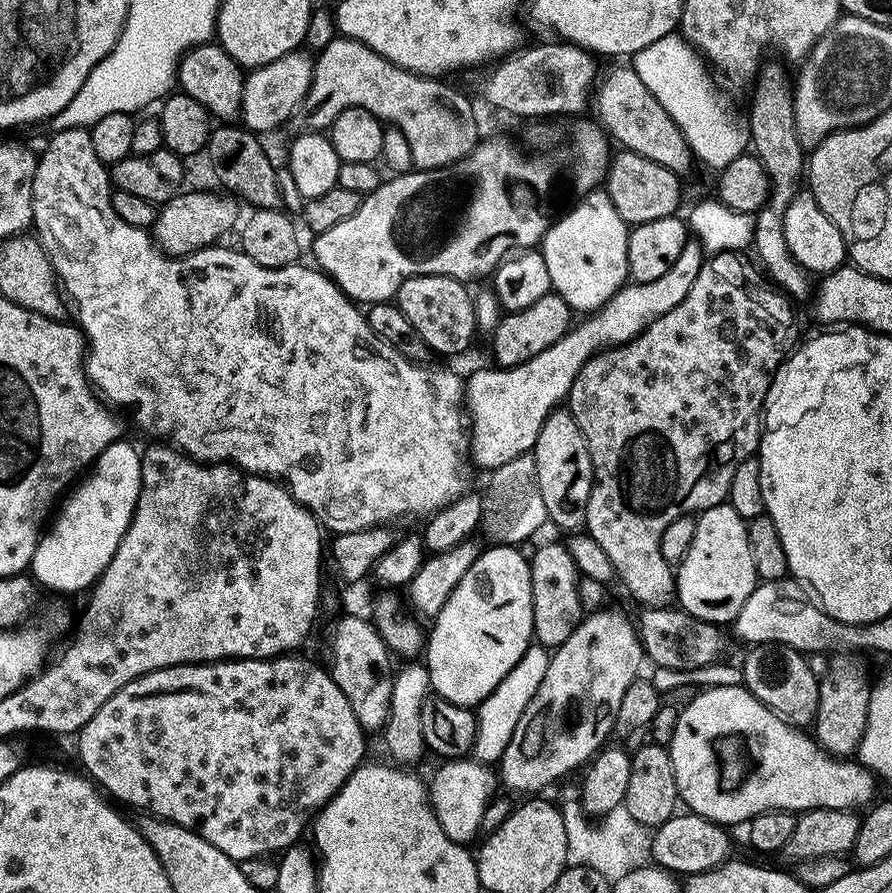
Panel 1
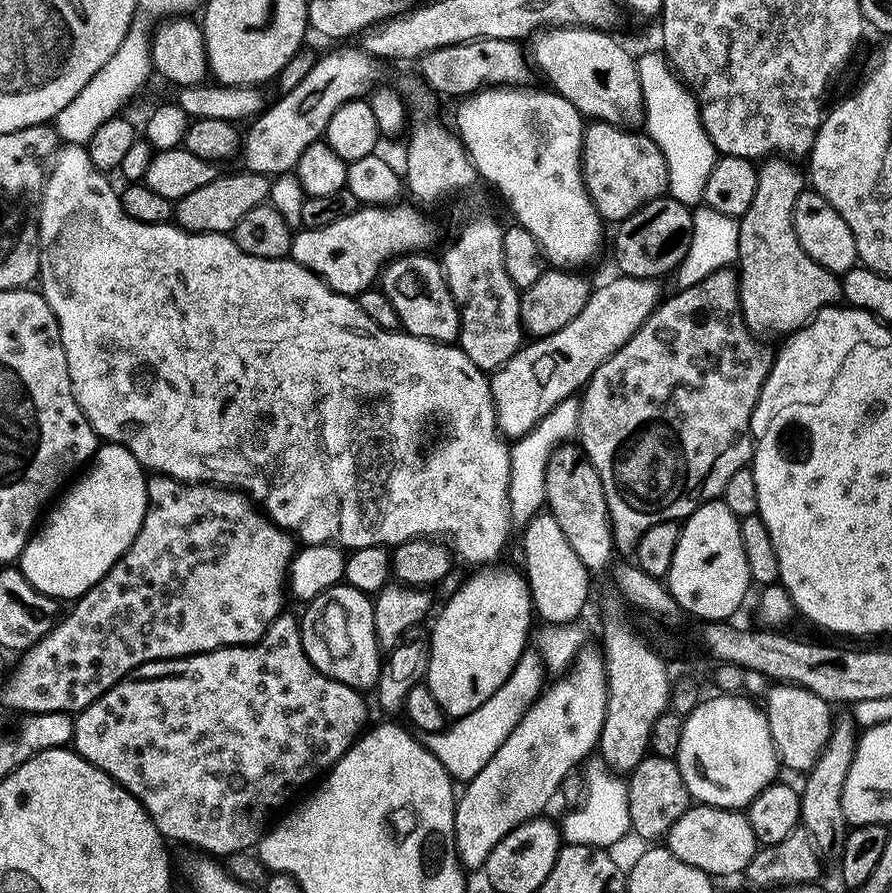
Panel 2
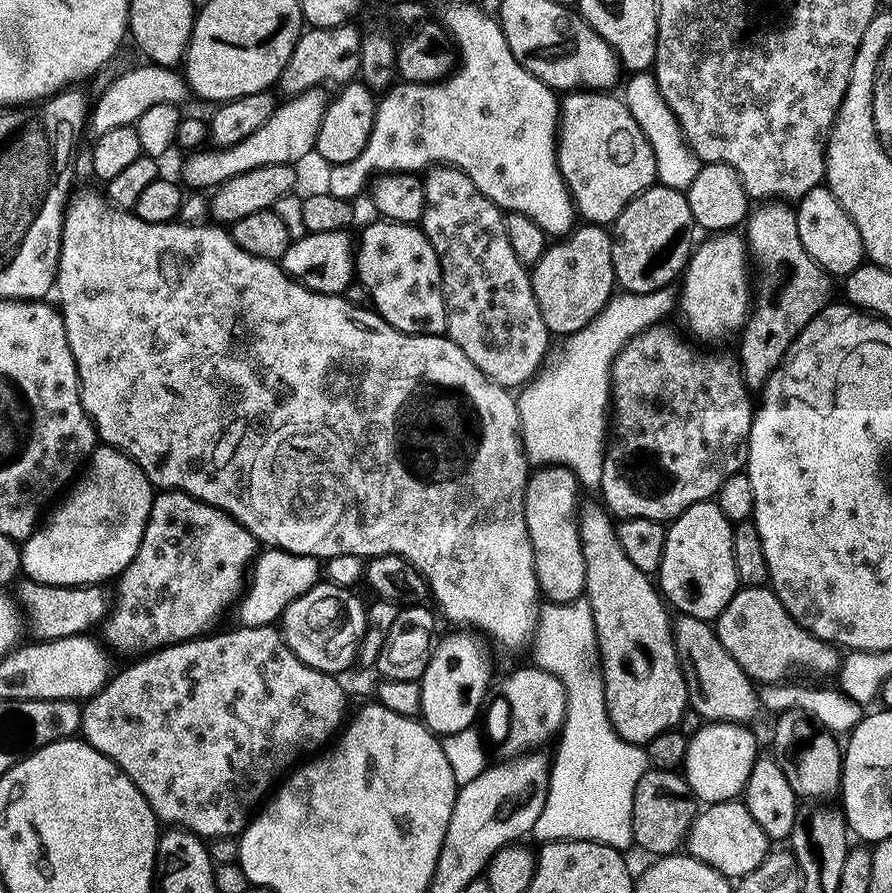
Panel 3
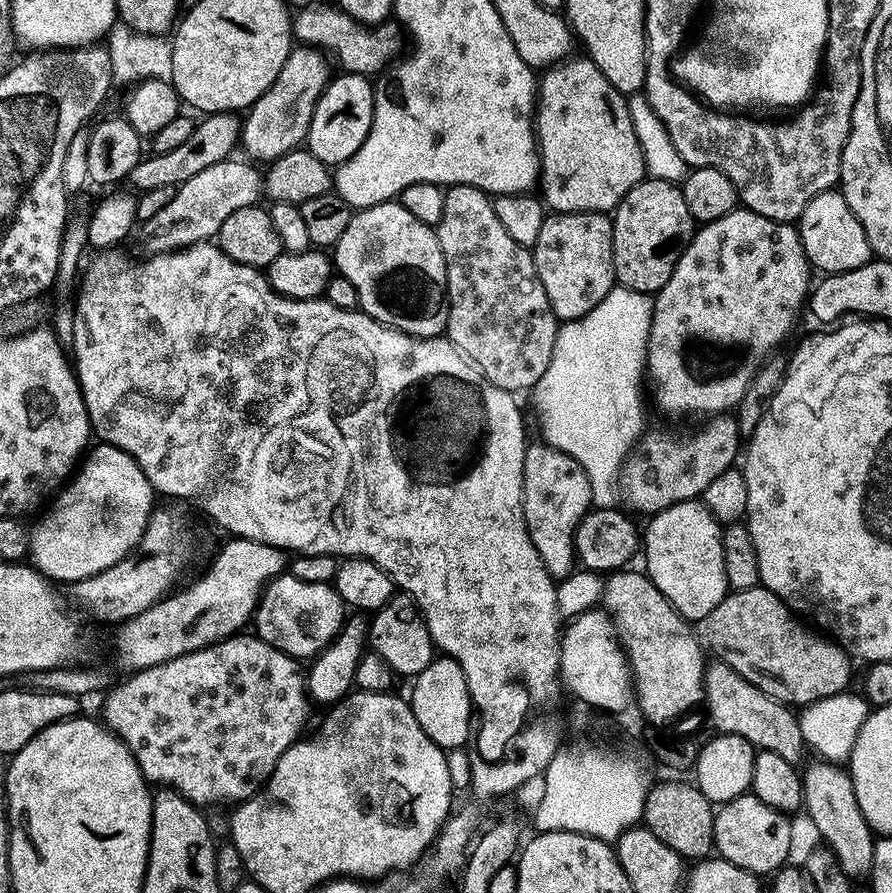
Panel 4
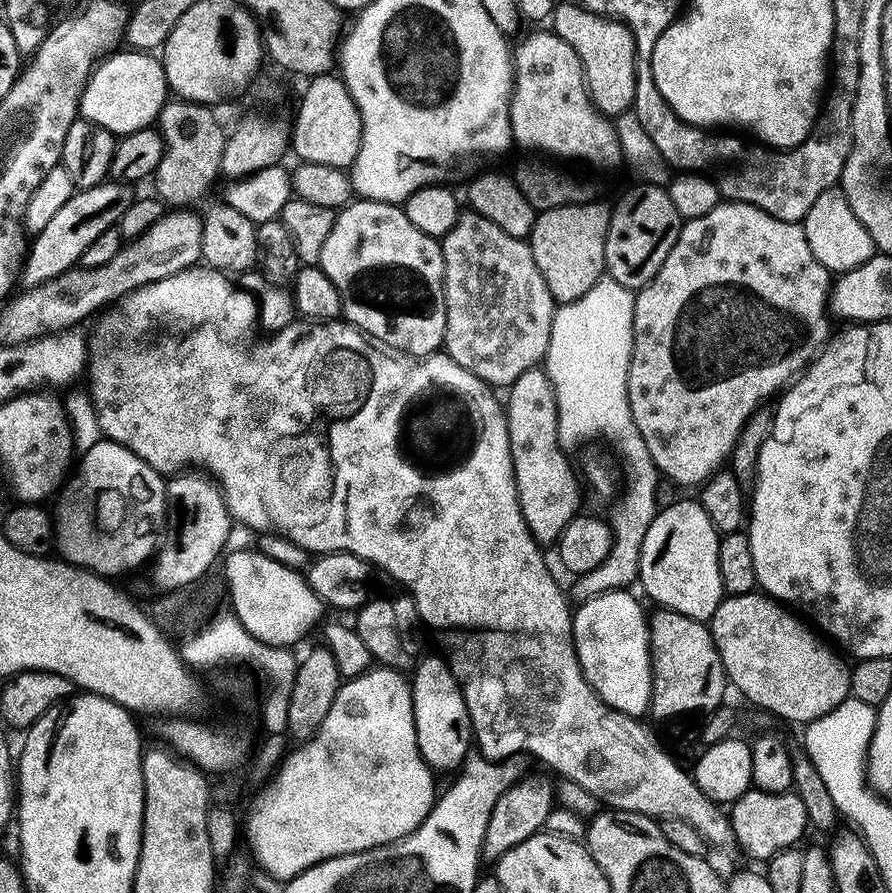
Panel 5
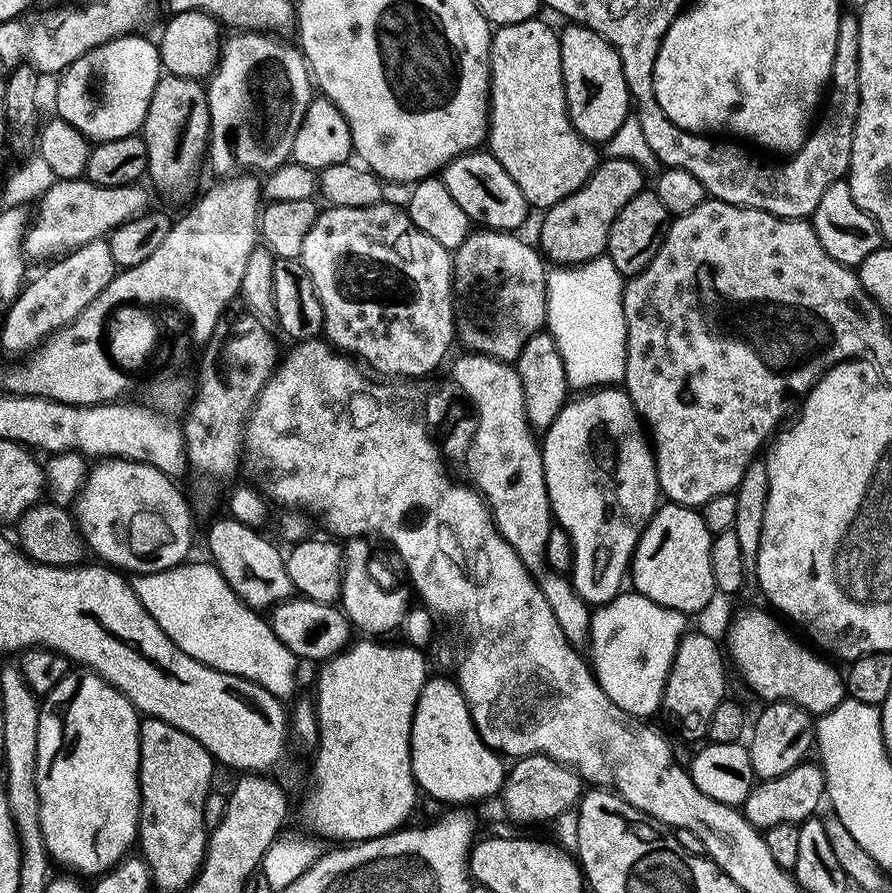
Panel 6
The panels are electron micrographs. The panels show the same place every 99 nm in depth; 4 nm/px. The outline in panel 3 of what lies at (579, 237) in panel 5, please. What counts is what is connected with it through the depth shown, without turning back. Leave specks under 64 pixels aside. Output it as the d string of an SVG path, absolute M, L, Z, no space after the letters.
M581 223L567 236L549 243L530 271L534 298L549 333L559 338L573 336L585 328L614 295L617 282L612 261L612 233L599 224Z

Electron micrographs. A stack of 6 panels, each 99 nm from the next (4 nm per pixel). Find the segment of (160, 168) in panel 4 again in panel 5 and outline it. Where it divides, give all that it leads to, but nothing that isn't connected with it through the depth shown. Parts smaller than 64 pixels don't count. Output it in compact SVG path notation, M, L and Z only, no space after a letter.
M109 178L98 186L73 192L54 214L54 218L50 218L50 222L46 222L46 226L39 228L33 235L36 237L33 238L32 244L30 240L30 247L27 249L26 259L18 277L19 283L24 288L33 288L77 267L94 240L104 231L110 231L119 225L122 214L126 214L126 210L132 205L132 191L129 185Z

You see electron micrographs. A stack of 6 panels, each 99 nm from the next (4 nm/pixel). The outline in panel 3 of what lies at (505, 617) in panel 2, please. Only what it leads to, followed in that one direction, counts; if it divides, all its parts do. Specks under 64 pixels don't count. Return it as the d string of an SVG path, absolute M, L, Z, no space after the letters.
M452 630L445 640L443 637L432 649L430 662L419 679L422 690L422 723L436 733L437 737L458 734L458 730L473 727L485 707L484 695L492 680L492 668L475 638L471 631Z

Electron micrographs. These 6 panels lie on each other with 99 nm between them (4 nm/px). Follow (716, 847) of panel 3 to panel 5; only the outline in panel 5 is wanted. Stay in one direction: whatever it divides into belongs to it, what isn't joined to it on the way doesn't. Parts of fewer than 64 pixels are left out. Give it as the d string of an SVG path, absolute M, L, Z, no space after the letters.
M751 787L748 791L742 793L737 800L733 800L730 805L730 819L732 822L732 838L735 847L740 847L748 856L760 862L767 862L774 854L778 854L786 848L797 847L804 836L804 831L809 831L808 815L806 806L802 798L795 792L764 792L761 788Z

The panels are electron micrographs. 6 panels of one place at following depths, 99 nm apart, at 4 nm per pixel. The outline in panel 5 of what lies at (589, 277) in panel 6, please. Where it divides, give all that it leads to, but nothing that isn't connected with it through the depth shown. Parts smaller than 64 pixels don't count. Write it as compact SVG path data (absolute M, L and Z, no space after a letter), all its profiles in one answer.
M602 278L582 298L569 304L557 307L554 322L550 330L550 346L546 357L546 371L553 384L557 398L558 432L561 445L580 444L583 440L596 440L599 436L609 436L617 440L616 448L628 467L628 485L620 496L620 501L612 508L610 523L612 526L612 549L610 554L594 570L575 577L571 595L583 602L603 592L619 592L627 589L628 584L635 585L640 575L640 559L642 558L642 542L646 538L646 530L650 530L650 522L654 522L658 511L656 504L656 480L658 473L650 458L650 450L646 450L646 442L642 442L642 434L638 434L638 426L634 426L634 418L630 414L630 402L626 390L626 378L630 370L630 354L632 353L632 327L634 326L633 289L623 288L618 282Z

